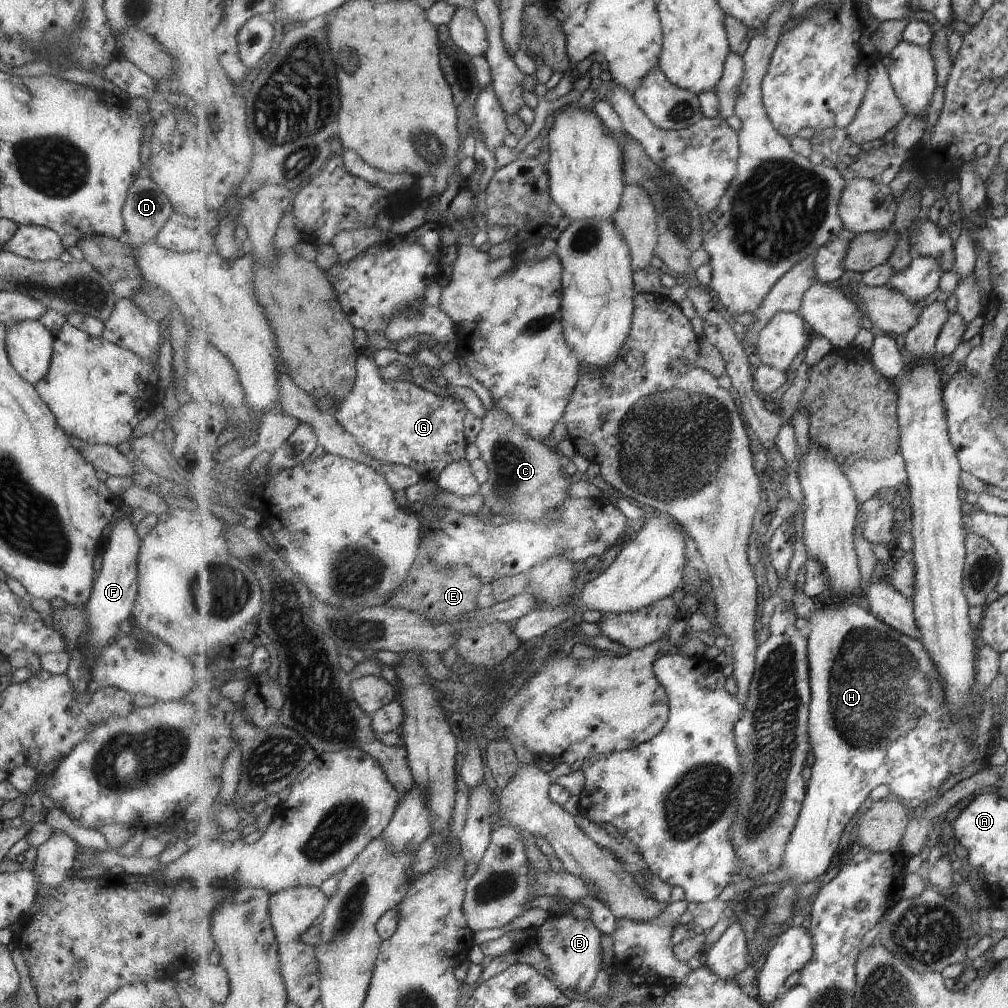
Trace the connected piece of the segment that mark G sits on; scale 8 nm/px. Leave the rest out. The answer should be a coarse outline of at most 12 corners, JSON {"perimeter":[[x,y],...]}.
{"perimeter":[[373,353],[332,412],[373,458],[437,479],[465,461],[469,406]]}

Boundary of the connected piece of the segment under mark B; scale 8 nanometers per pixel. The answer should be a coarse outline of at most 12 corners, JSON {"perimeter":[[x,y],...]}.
{"perimeter":[[550,914],[538,929],[561,988],[588,992],[603,965],[594,920]]}

